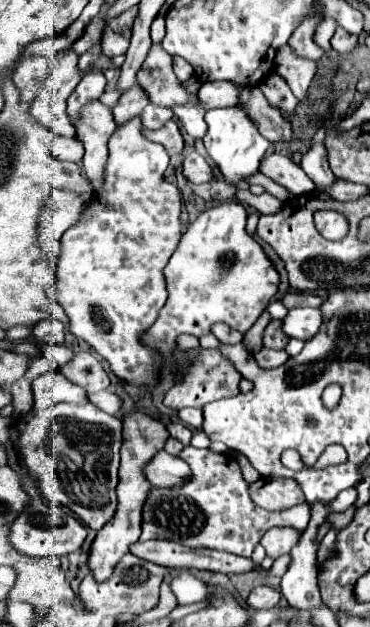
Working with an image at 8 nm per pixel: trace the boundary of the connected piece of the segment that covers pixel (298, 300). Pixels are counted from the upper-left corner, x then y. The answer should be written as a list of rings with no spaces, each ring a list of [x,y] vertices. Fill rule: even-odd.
[[[287,293],[283,297],[283,303],[287,305],[287,309],[291,309],[291,307],[321,307],[323,297],[307,295],[307,293]]]

